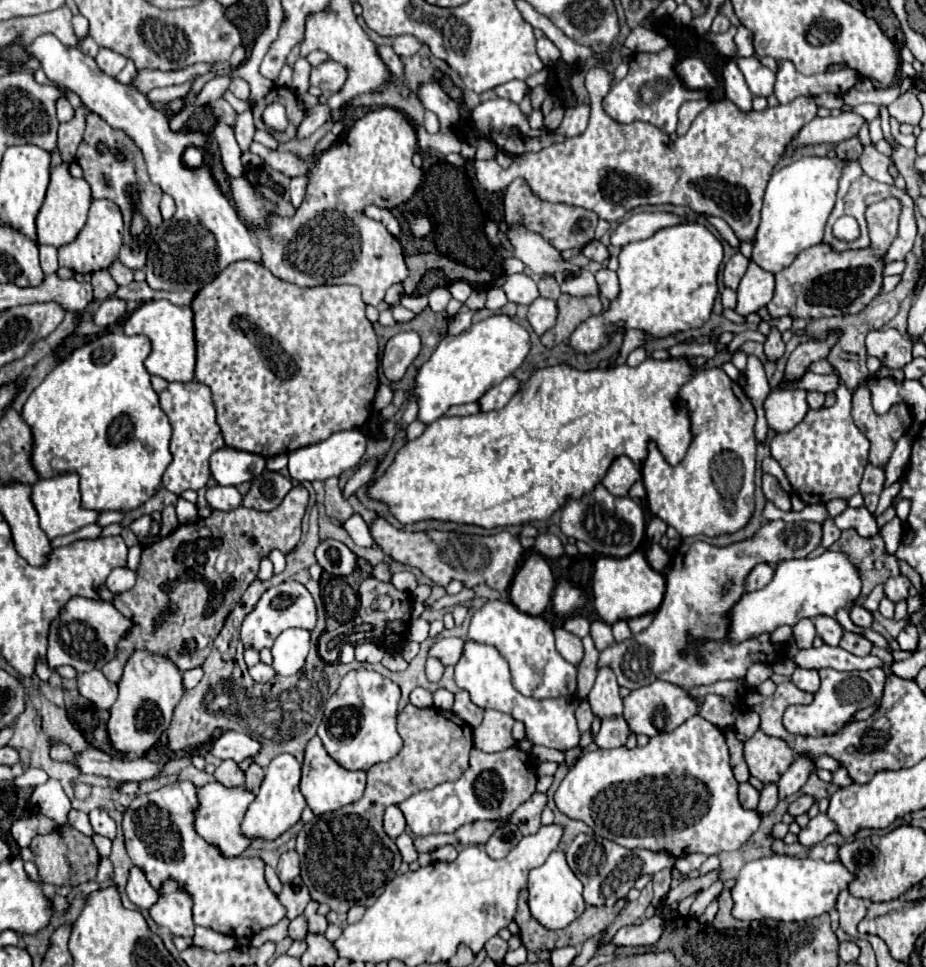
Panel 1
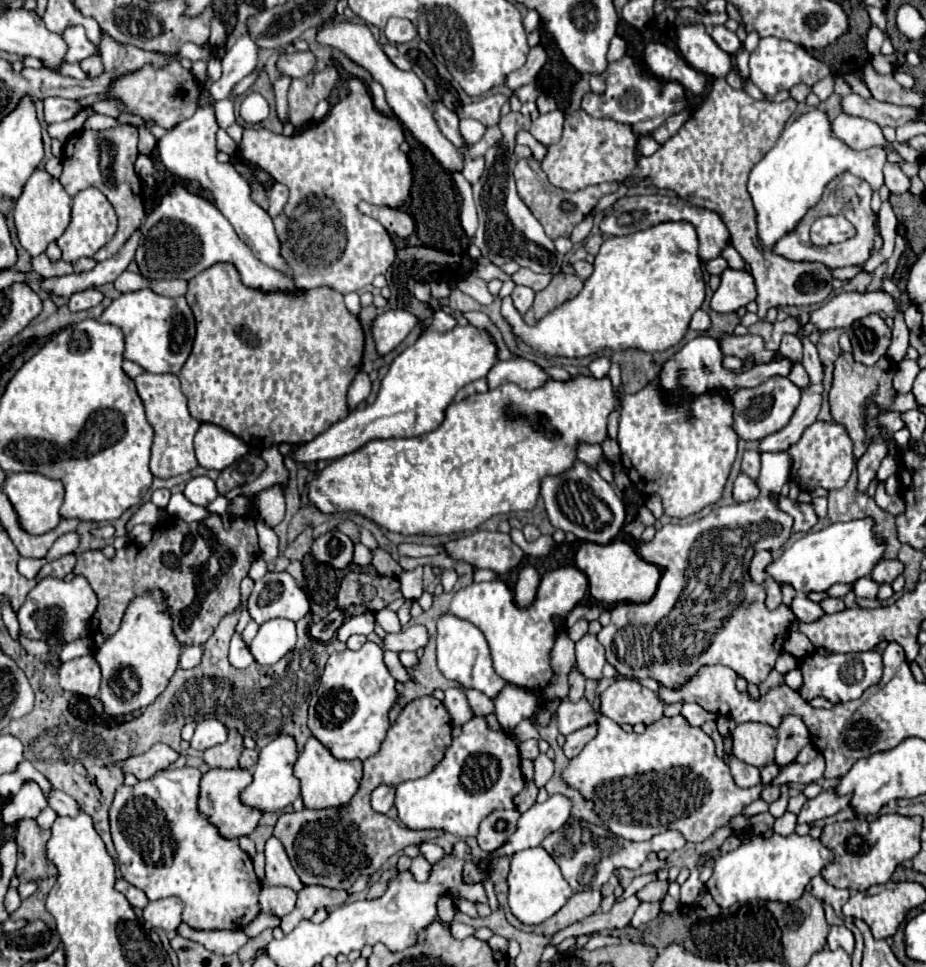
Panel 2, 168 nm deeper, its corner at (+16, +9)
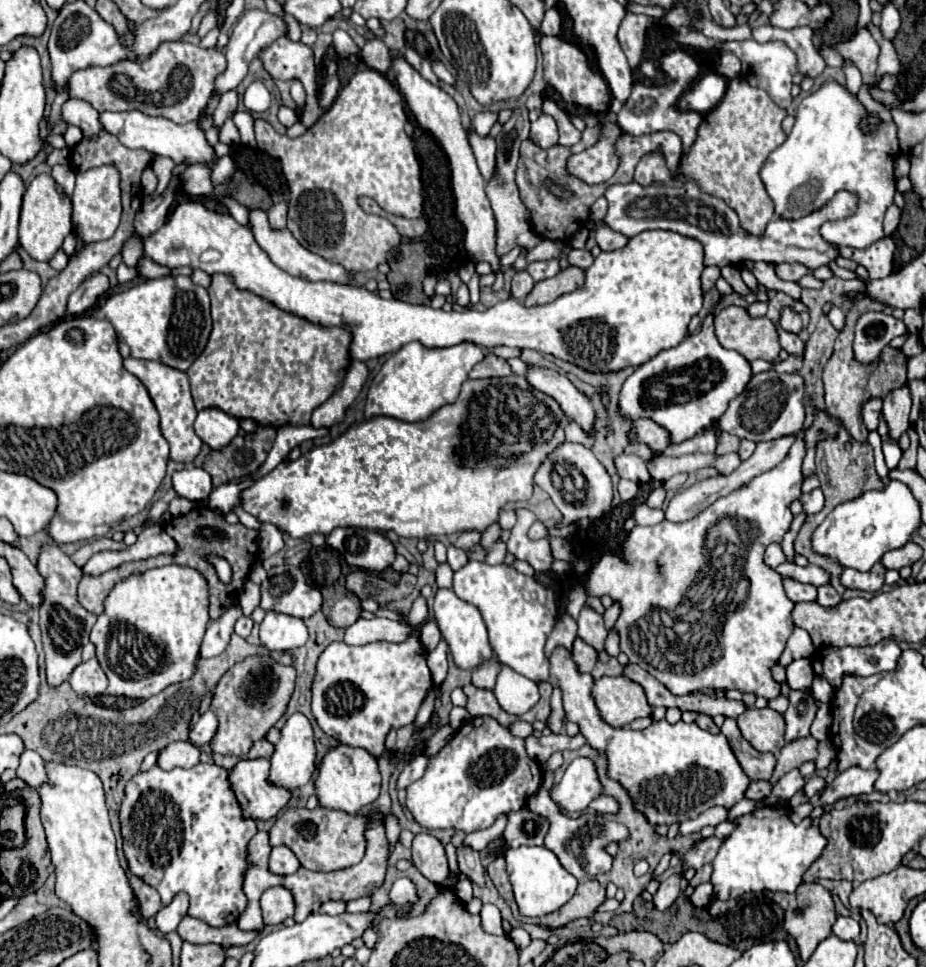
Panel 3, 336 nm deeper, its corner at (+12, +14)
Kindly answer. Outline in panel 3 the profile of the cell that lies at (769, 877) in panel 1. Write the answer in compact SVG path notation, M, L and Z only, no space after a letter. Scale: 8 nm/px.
M762 807L742 815L738 817L736 831L724 839L714 859L714 897L728 901L748 891L794 893L802 883L802 875L822 855L824 847L826 839L810 817L794 825L784 807Z

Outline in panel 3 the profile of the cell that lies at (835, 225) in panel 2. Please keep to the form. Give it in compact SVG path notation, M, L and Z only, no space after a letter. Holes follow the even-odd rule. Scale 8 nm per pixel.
M826 81L816 93L800 101L796 123L788 139L768 155L760 171L760 179L774 203L778 217L808 215L820 209L824 203L828 203L836 191L840 189L854 191L860 199L858 211L846 219L827 221L819 230L825 241L852 249L866 249L884 237L882 219L896 191L894 159L900 153L896 139L896 125L882 123L876 133L864 135L858 129L858 121L864 115L866 109L860 105L856 97L848 93L846 87L834 81ZM812 181L818 183L814 197L808 203L796 205L794 191Z

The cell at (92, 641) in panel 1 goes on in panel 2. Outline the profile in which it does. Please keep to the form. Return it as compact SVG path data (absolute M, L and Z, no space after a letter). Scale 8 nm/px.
M46 576L28 592L24 604L18 610L20 630L26 638L44 640L52 648L60 644L68 644L88 634L88 626L90 626L88 622L96 612L96 606L98 606L96 594L84 576L74 576L74 580L70 582Z

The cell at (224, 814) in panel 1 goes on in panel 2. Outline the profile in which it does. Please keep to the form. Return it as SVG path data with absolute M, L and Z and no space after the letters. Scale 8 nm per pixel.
M214 768L202 776L200 800L198 800L200 810L210 818L212 824L218 826L218 830L224 838L240 838L240 836L252 834L262 818L260 810L252 810L250 806L244 806L244 802L240 800L242 790L250 782L252 782L252 774L248 770L242 770L242 768L232 768L232 770Z

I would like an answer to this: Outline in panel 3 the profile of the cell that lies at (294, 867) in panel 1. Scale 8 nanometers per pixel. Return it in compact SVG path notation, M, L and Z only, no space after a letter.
M284 845L272 847L270 867L268 867L270 873L274 873L274 875L292 875L292 873L298 871L298 867L300 867L300 863L288 847L284 847Z

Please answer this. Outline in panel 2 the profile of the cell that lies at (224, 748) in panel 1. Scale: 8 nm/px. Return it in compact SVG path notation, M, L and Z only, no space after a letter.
M208 718L208 720L202 720L196 726L196 732L194 732L192 740L190 740L190 746L194 750L206 750L210 746L226 742L226 738L228 738L226 726L222 722L218 722L216 718Z

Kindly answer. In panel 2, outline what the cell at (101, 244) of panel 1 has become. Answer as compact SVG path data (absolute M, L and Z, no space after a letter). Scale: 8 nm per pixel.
M90 186L86 190L78 192L72 198L72 202L74 202L72 220L70 220L66 232L62 234L62 238L58 240L58 246L62 248L62 260L66 260L68 264L72 264L80 258L92 258L98 248L102 248L106 242L112 240L112 236L116 234L116 226L118 226L118 218L116 218L112 204L98 188Z

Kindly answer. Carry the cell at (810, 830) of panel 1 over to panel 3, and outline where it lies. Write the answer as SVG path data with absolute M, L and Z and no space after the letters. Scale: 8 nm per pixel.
M852 767L848 771L838 773L836 779L820 793L822 807L834 805L836 801L846 799L846 797L872 793L876 777L878 777L876 769L860 769L860 767Z

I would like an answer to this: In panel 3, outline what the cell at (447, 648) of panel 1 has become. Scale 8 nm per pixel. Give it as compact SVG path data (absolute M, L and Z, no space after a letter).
M358 619L354 625L346 629L344 643L348 645L366 645L374 641L390 641L390 643L404 643L410 637L420 635L420 625L410 625L406 621L390 621L390 619Z

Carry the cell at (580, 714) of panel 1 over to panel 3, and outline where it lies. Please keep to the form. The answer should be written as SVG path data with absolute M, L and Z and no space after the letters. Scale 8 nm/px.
M576 639L574 649L572 649L572 659L580 673L590 673L598 661L598 653L590 645L584 645L584 641Z

